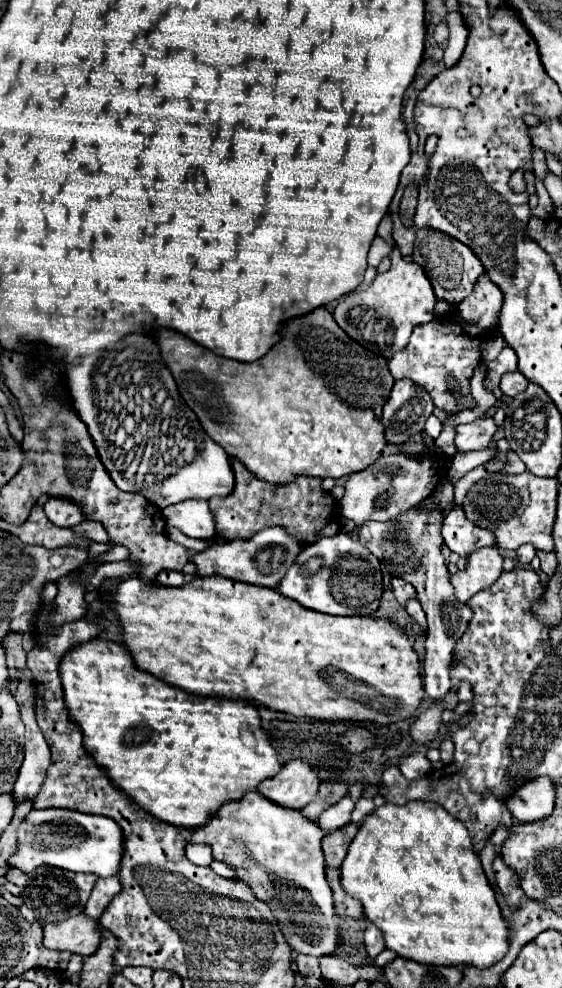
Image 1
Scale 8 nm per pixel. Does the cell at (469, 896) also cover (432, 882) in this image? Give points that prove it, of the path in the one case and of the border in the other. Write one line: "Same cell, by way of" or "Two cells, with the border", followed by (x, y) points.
Same cell, by way of (451, 886)

